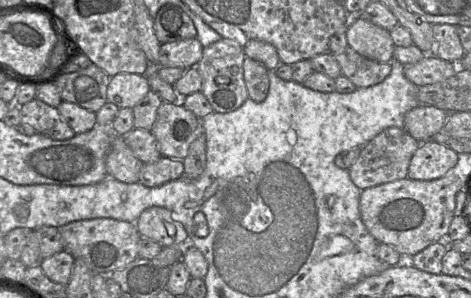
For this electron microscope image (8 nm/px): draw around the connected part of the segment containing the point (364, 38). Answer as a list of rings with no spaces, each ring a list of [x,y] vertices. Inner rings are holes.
[[[352,17],[346,27],[348,46],[370,60],[391,62],[395,49],[390,32],[361,17]]]

